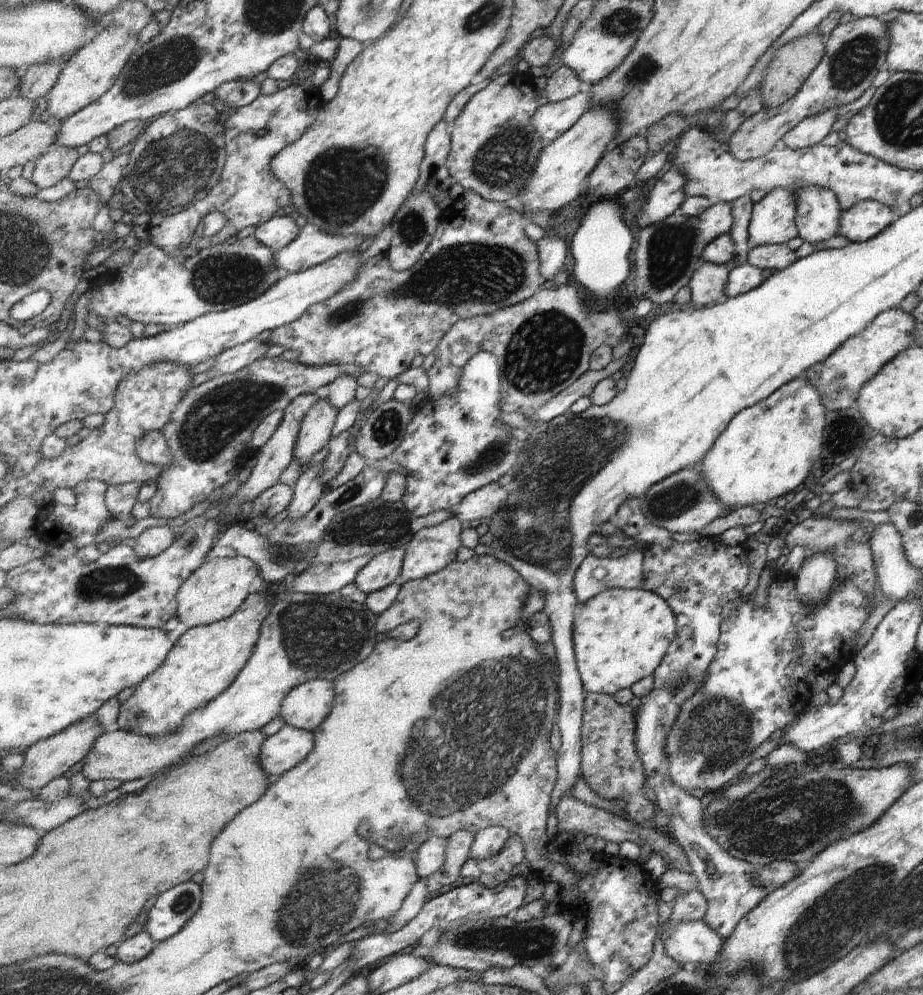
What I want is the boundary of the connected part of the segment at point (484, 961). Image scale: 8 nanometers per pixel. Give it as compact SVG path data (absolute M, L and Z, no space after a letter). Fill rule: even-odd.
M557 912L526 923L518 923L507 917L467 921L452 928L452 931L441 932L440 941L432 949L423 950L418 945L413 948L411 955L427 958L433 965L473 970L480 974L494 966L511 968L523 965L544 971L561 968L567 962L565 946L573 926L568 925L567 920L559 915Z

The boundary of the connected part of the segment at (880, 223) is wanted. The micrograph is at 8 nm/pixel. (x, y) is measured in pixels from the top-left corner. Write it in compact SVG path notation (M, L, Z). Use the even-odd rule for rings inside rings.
M864 200L840 212L838 234L844 236L849 243L862 243L868 238L879 234L879 232L886 226L889 226L894 220L893 213L884 204L874 200Z

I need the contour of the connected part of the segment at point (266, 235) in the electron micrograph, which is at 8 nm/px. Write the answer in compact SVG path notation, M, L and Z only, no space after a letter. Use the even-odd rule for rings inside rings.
M283 215L260 224L252 236L276 252L294 243L301 234L302 228L291 216Z

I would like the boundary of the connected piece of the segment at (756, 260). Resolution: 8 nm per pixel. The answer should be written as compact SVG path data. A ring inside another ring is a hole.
M761 245L749 250L749 263L768 274L787 268L795 260L794 251L785 245Z

